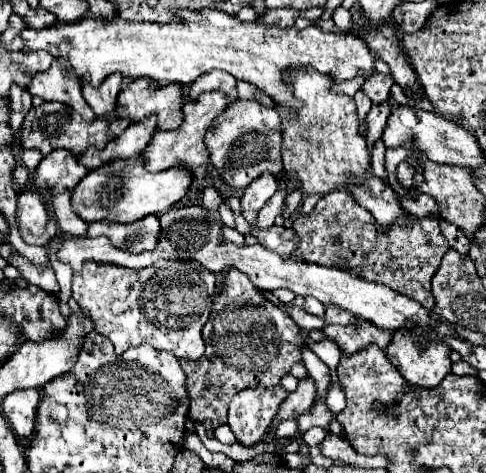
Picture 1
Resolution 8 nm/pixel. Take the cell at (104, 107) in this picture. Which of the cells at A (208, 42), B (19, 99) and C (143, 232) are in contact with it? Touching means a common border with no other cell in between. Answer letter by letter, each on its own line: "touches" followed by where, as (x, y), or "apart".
A: touches (104, 78)
B: apart
C: apart

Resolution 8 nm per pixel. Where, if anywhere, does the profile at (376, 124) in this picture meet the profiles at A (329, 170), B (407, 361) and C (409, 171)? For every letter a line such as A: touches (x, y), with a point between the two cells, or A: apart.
A: touches (366, 143)
B: apart
C: apart

